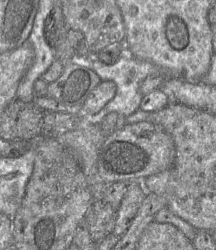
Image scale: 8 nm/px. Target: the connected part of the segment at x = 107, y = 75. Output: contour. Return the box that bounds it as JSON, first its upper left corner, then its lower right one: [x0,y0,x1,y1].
[91,52,162,122]

